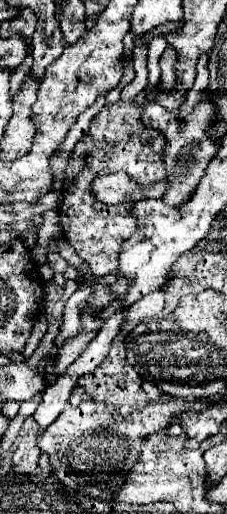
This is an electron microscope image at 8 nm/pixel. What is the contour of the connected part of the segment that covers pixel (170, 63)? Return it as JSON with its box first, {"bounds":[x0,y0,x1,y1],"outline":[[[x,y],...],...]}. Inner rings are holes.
{"bounds":[160,48,174,88],"outline":[[[166,48],[160,56],[160,84],[162,88],[170,88],[170,84],[174,84],[174,52],[170,52],[170,48]]]}

